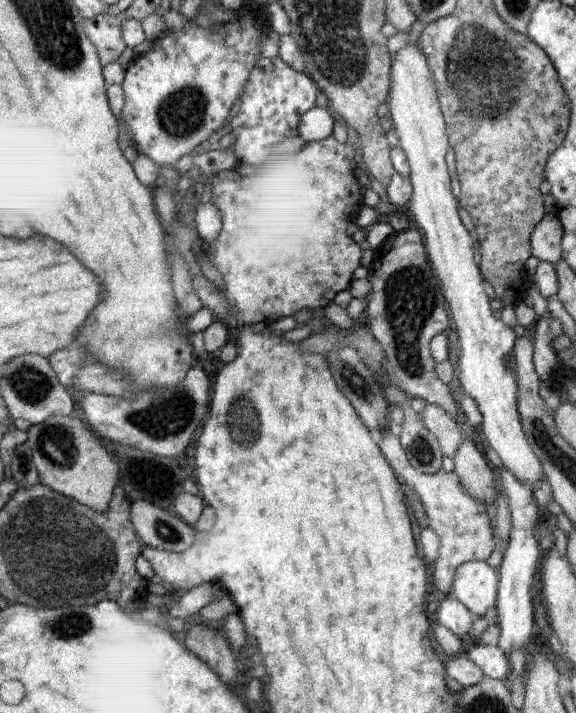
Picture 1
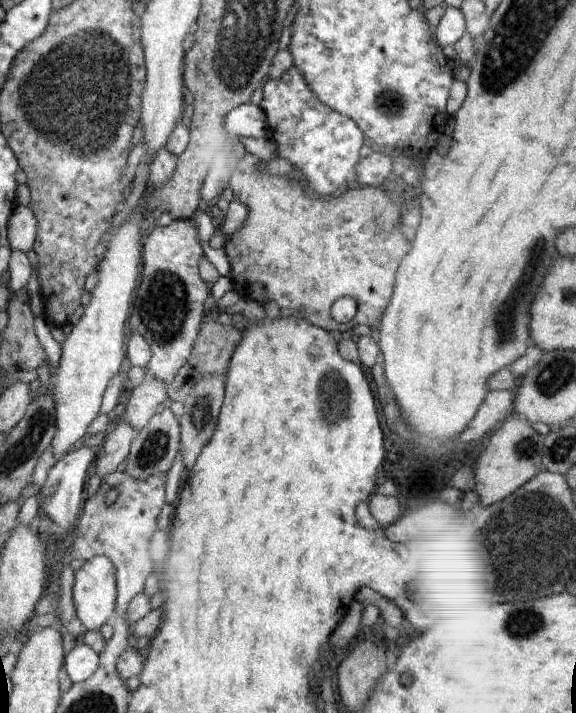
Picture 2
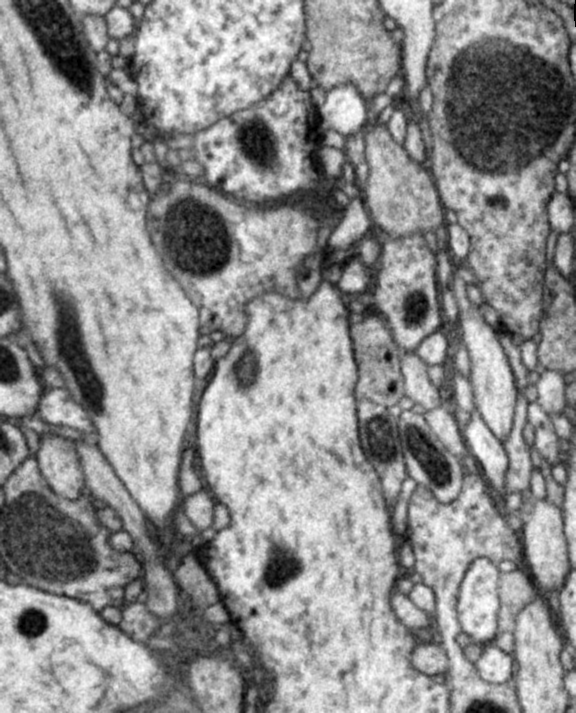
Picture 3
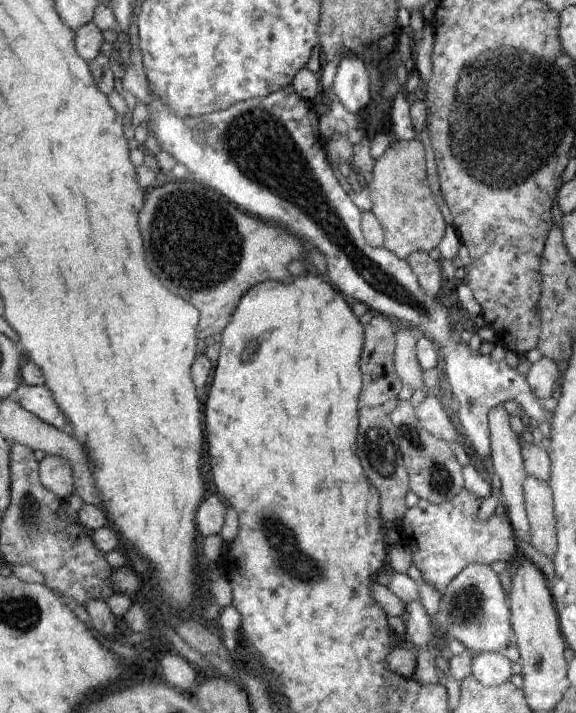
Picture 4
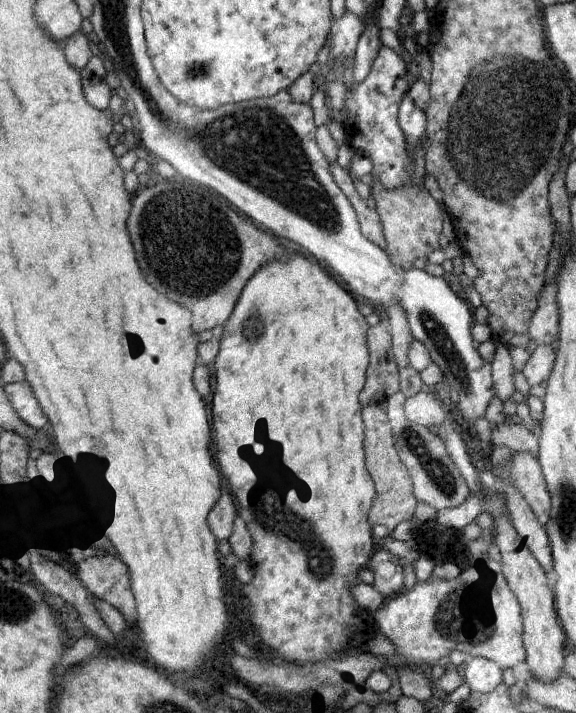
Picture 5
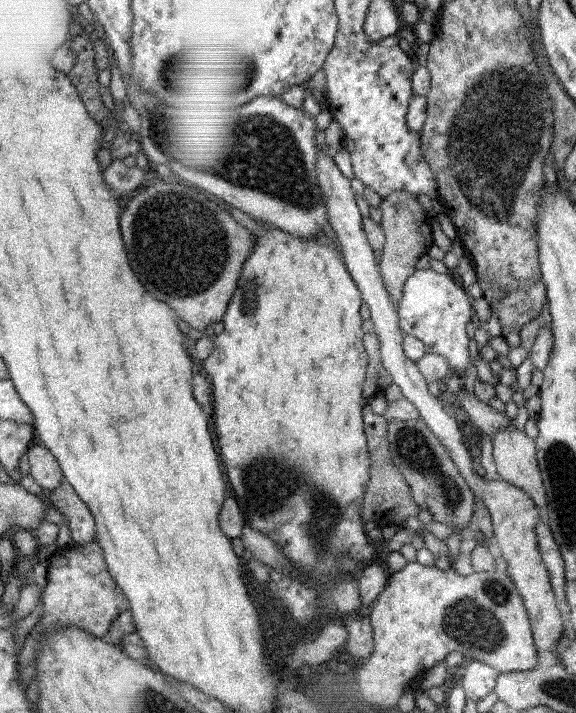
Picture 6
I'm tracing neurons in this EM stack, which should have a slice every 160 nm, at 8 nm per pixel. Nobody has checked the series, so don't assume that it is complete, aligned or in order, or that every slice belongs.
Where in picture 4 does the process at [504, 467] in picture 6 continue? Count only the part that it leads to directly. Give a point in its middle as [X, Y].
[538, 495]

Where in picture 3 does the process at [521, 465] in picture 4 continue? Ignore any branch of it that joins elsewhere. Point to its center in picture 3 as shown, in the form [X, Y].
[494, 387]

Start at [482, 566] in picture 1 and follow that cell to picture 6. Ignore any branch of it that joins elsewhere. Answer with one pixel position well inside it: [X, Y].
[424, 613]

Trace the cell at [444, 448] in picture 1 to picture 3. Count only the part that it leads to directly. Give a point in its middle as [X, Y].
[415, 373]

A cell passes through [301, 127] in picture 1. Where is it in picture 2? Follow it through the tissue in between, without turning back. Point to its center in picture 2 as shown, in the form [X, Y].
[249, 120]

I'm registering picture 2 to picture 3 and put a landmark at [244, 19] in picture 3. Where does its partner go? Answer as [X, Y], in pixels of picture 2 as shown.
[331, 19]

